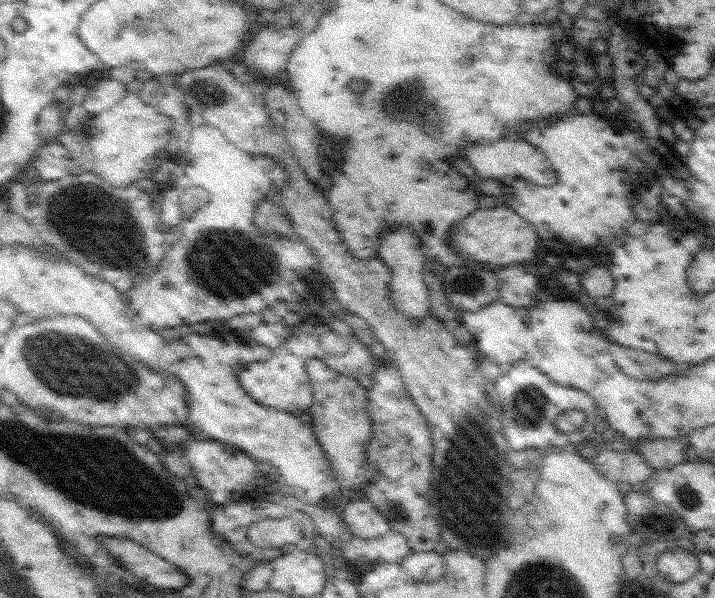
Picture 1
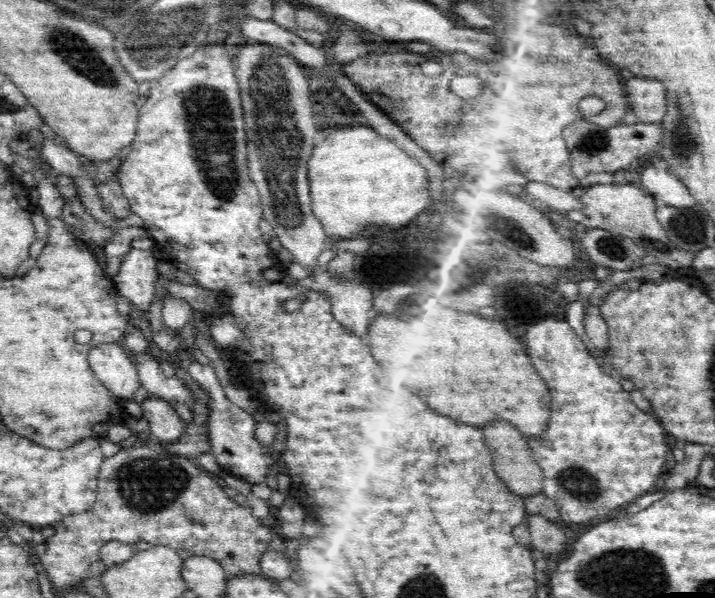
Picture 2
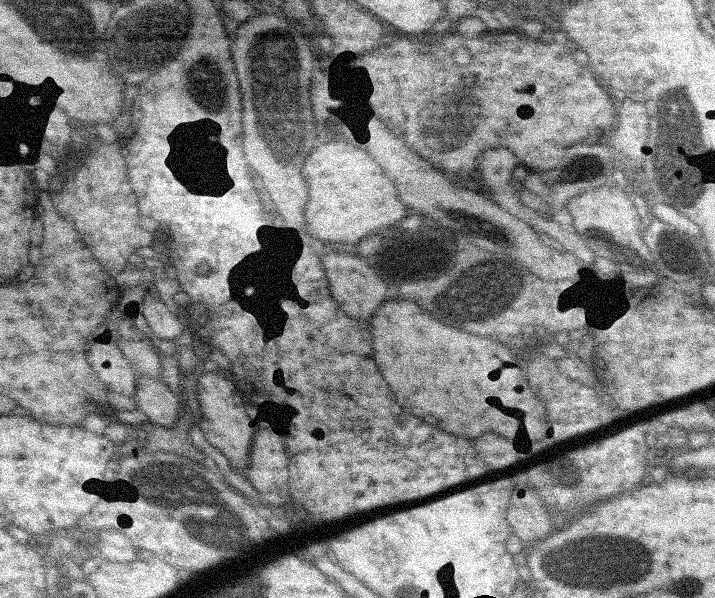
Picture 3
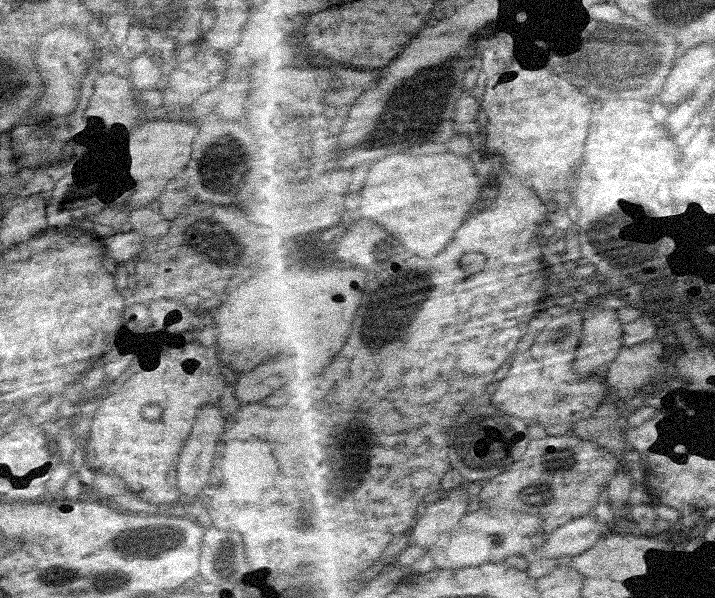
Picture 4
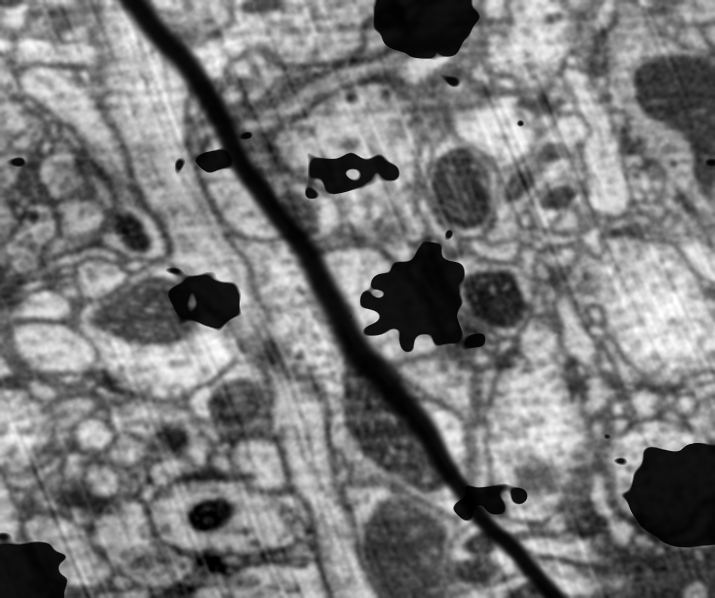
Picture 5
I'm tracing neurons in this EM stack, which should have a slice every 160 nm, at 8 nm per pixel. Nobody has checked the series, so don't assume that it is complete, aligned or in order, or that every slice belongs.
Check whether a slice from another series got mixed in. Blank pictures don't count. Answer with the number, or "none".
1

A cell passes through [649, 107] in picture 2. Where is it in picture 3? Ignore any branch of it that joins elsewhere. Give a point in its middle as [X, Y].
[630, 133]

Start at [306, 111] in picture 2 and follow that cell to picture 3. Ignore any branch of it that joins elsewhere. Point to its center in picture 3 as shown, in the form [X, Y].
[273, 61]

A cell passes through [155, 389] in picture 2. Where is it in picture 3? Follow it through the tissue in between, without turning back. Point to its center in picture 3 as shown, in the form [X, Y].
[143, 358]

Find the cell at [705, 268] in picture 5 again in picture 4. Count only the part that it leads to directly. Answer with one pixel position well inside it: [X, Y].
[18, 225]

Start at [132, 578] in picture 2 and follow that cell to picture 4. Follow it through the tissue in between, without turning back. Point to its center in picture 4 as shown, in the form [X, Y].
[621, 566]

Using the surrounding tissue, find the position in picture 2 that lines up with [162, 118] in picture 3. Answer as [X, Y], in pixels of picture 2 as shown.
[155, 122]

